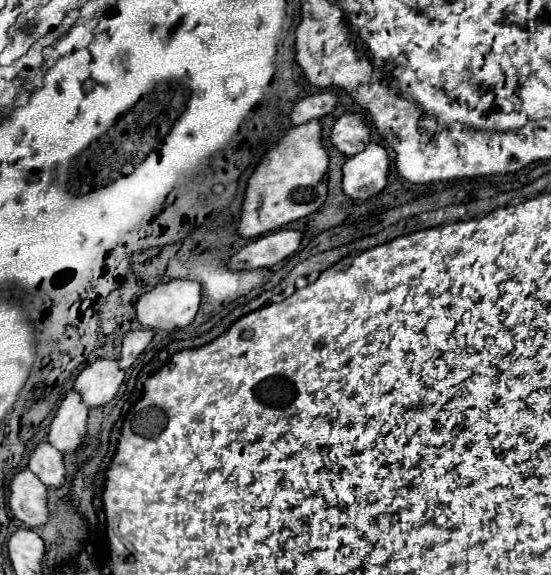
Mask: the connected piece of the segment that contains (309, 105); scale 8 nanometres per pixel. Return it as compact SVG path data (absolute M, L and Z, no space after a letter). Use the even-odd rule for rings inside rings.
M317 92L317 94L311 94L311 96L299 100L293 106L291 122L293 124L305 124L309 120L323 118L325 114L333 112L337 108L337 104L339 104L339 96L333 94L333 92Z

